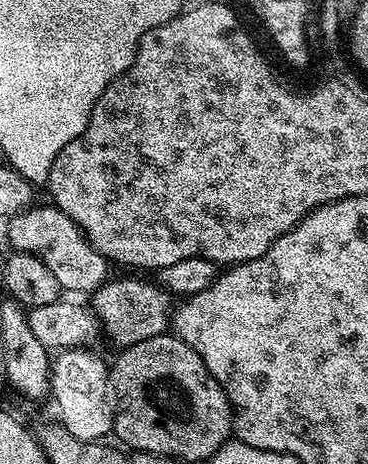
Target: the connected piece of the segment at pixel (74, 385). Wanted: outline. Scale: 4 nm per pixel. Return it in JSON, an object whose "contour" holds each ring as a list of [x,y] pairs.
{"contour":[[[92,348],[62,349],[52,358],[49,374],[51,401],[57,404],[60,424],[77,441],[101,441],[113,433],[117,399],[113,395],[111,369],[104,365]]]}

